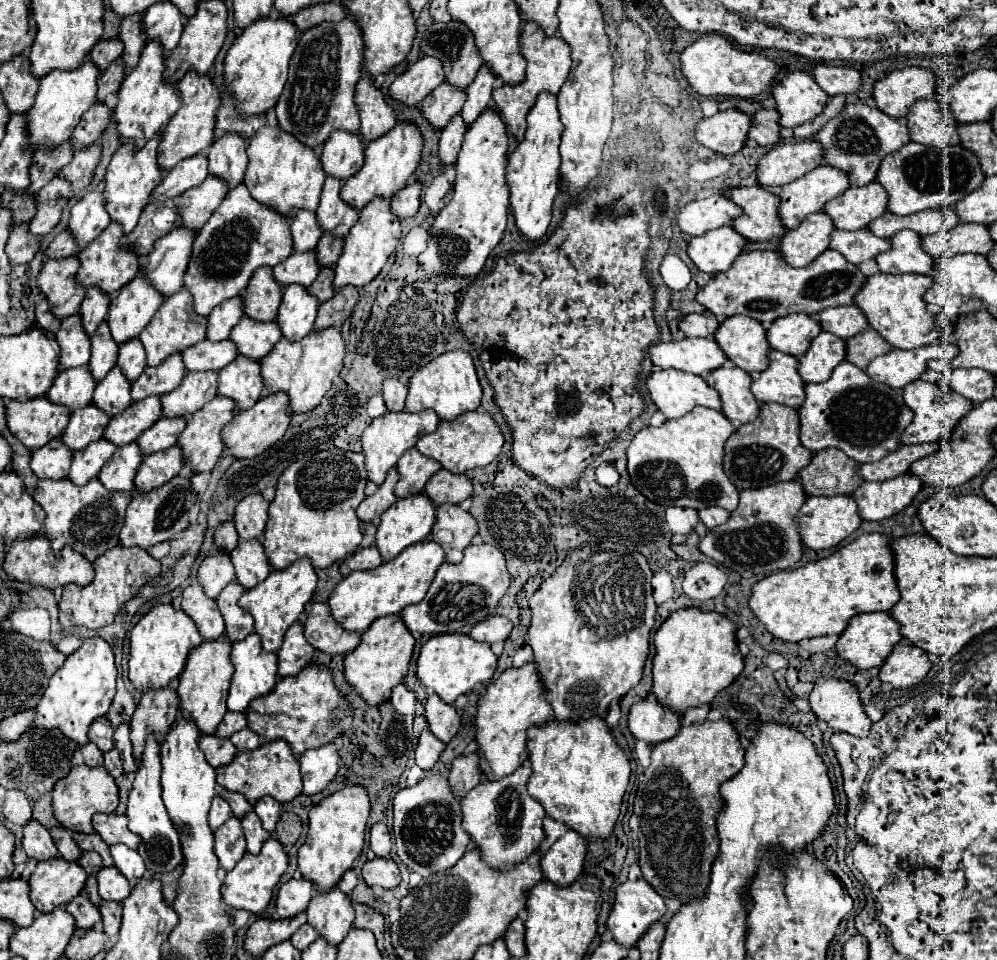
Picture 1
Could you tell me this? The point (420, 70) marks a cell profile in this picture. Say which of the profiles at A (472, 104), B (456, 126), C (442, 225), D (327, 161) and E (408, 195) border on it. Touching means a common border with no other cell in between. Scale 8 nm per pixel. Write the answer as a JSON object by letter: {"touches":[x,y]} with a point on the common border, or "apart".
{"A":"apart","B":"apart","C":"apart","D":"apart","E":"apart"}

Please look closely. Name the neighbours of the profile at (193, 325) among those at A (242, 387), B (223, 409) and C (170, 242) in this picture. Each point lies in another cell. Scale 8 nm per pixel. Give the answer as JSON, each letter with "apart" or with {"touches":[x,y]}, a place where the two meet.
{"A":"apart","B":"apart","C":{"touches":[174,293]}}

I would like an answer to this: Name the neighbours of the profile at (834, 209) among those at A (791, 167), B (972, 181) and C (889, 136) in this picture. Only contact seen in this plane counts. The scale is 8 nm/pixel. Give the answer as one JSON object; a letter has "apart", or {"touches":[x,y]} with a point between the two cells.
{"A":"apart","B":{"touches":[884,191]},"C":{"touches":[862,185]}}

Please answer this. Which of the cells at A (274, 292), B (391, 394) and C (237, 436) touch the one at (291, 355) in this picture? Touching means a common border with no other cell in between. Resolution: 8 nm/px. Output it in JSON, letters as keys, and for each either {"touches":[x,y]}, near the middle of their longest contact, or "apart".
{"A":"apart","B":"apart","C":{"touches":[285,394]}}

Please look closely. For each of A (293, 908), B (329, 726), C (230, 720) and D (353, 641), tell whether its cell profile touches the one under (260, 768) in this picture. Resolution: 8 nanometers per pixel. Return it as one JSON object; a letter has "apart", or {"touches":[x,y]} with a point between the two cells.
{"A":"apart","B":{"touches":[286,743]},"C":"apart","D":"apart"}

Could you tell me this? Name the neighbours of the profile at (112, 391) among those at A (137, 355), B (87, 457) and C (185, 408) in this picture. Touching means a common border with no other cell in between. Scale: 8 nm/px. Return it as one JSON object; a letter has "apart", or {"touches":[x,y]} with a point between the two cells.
{"A":{"touches":[123,373]},"B":"apart","C":"apart"}

